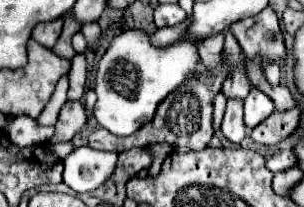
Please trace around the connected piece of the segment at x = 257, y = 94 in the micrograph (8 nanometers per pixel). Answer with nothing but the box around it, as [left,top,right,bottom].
[245,87,275,127]

